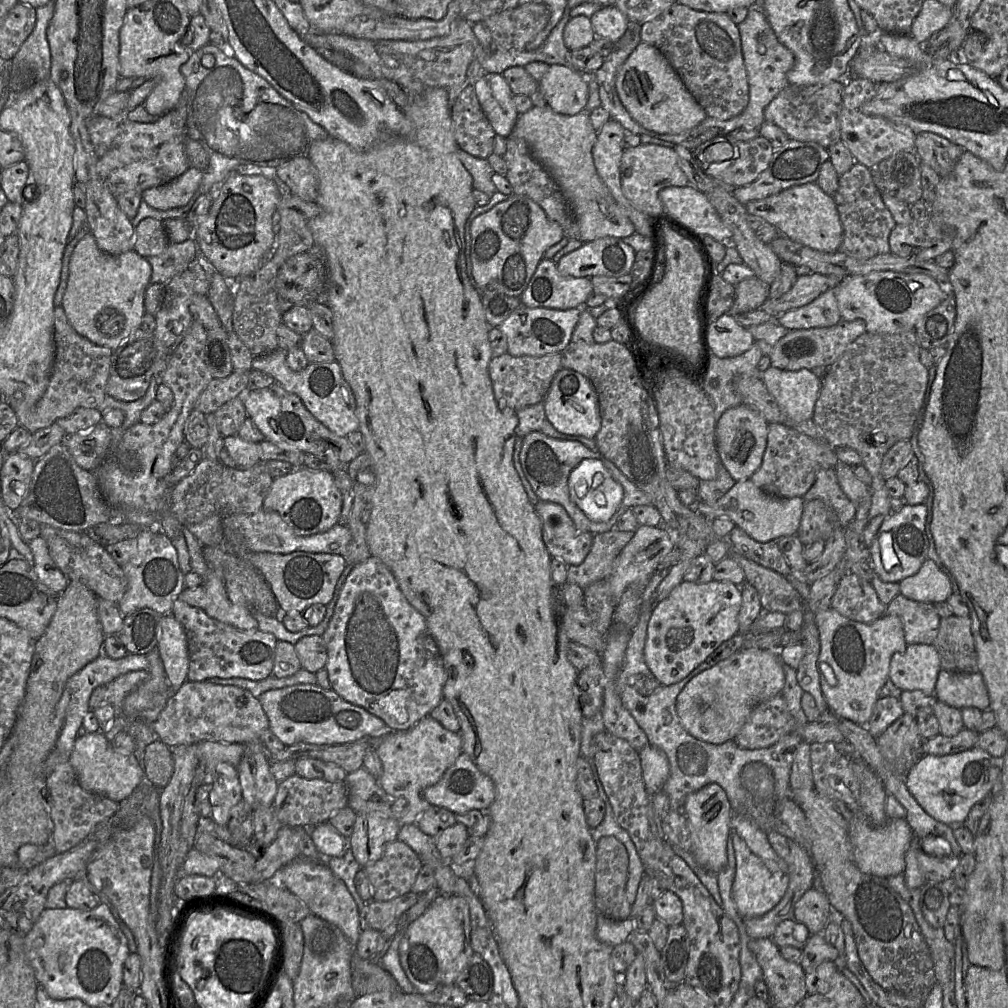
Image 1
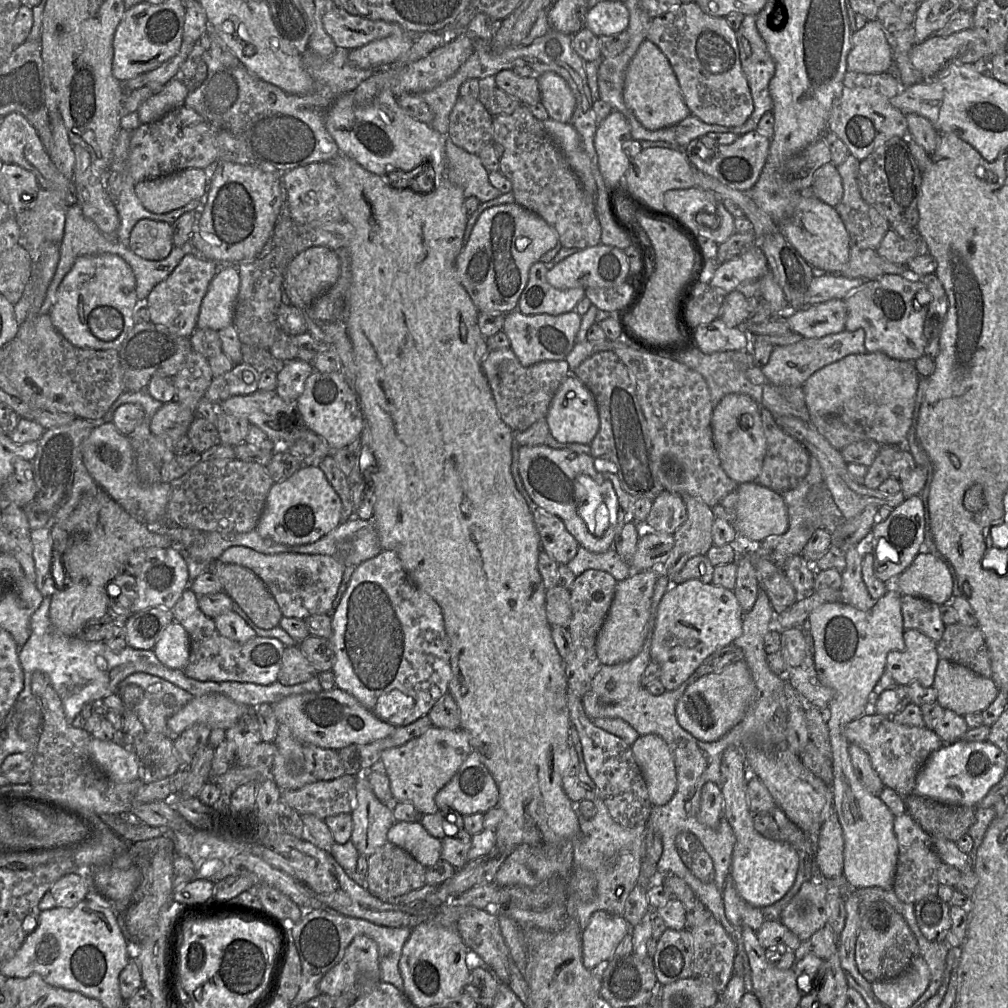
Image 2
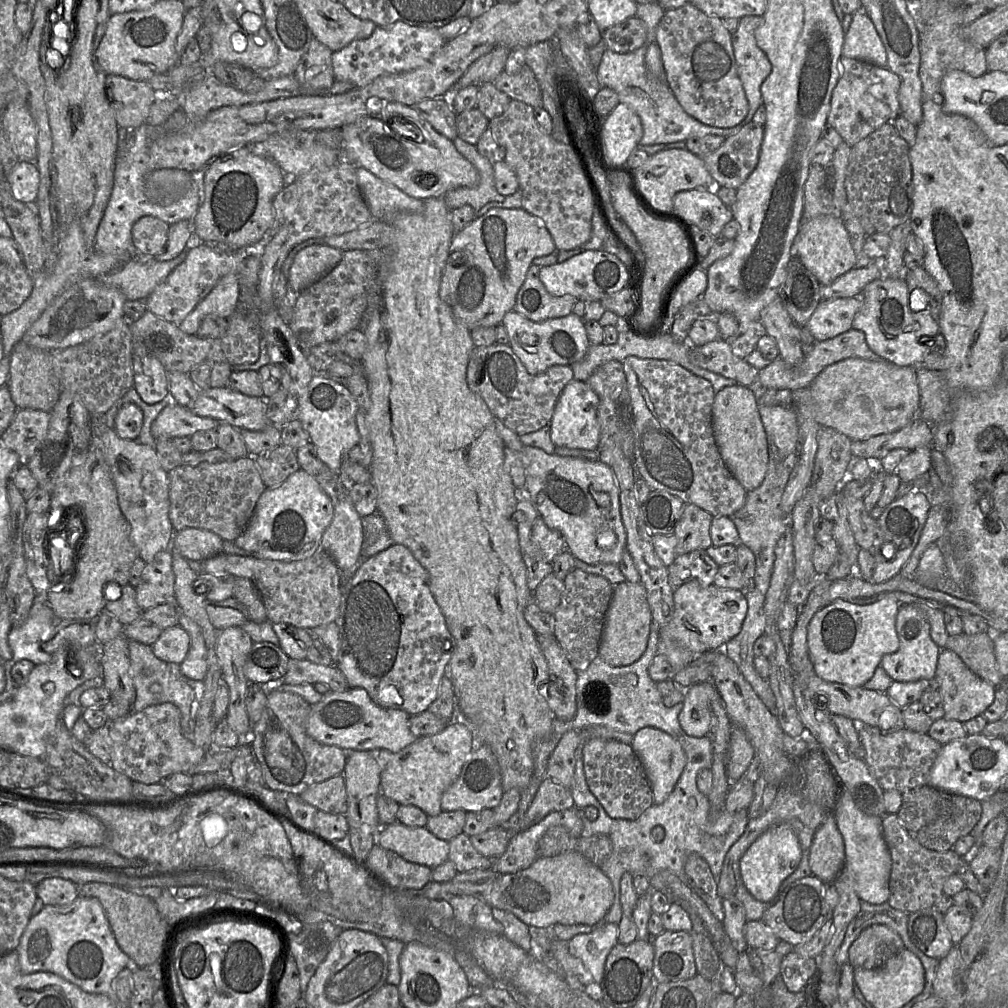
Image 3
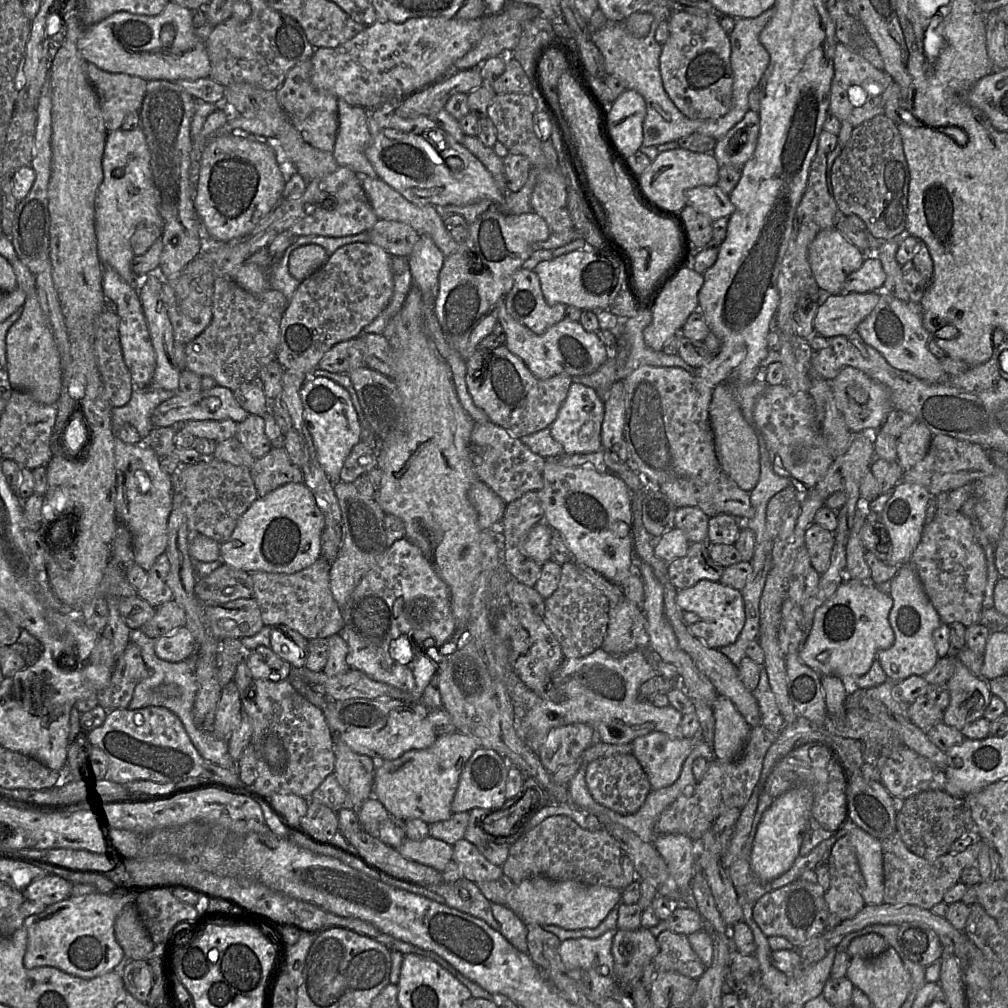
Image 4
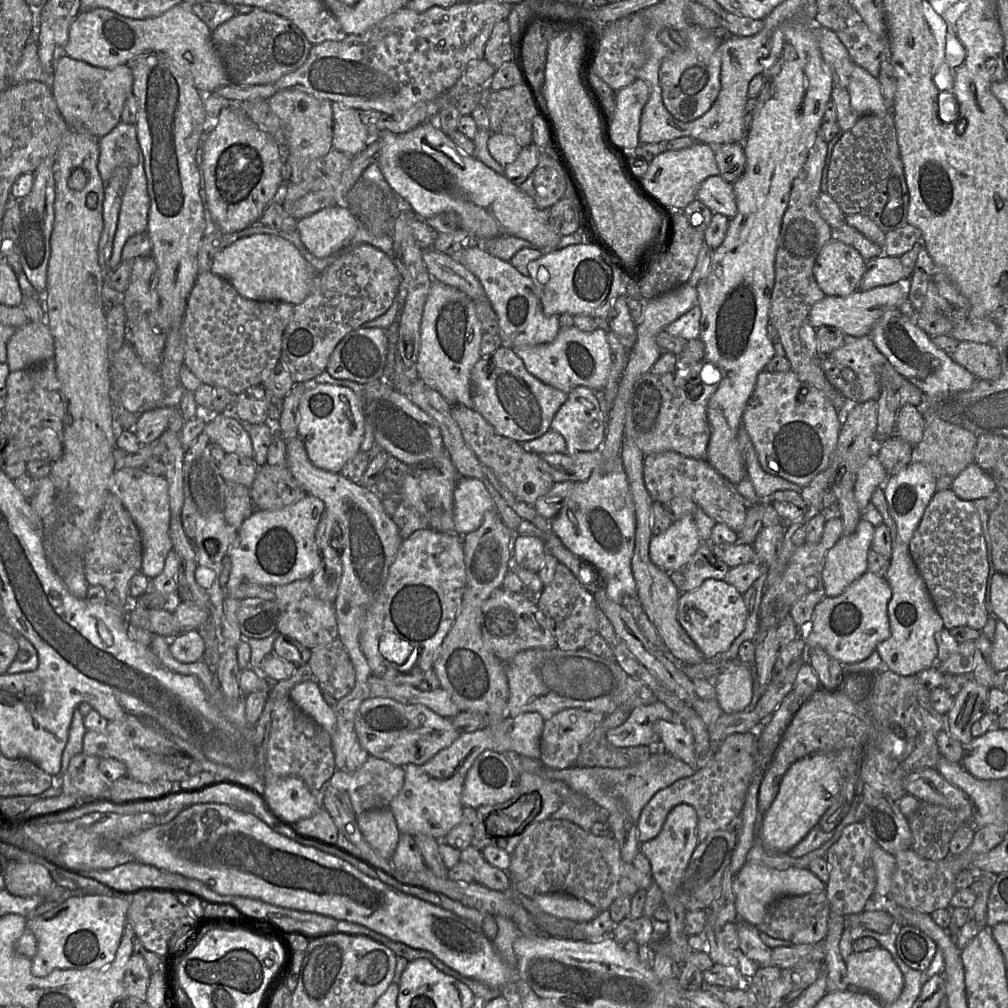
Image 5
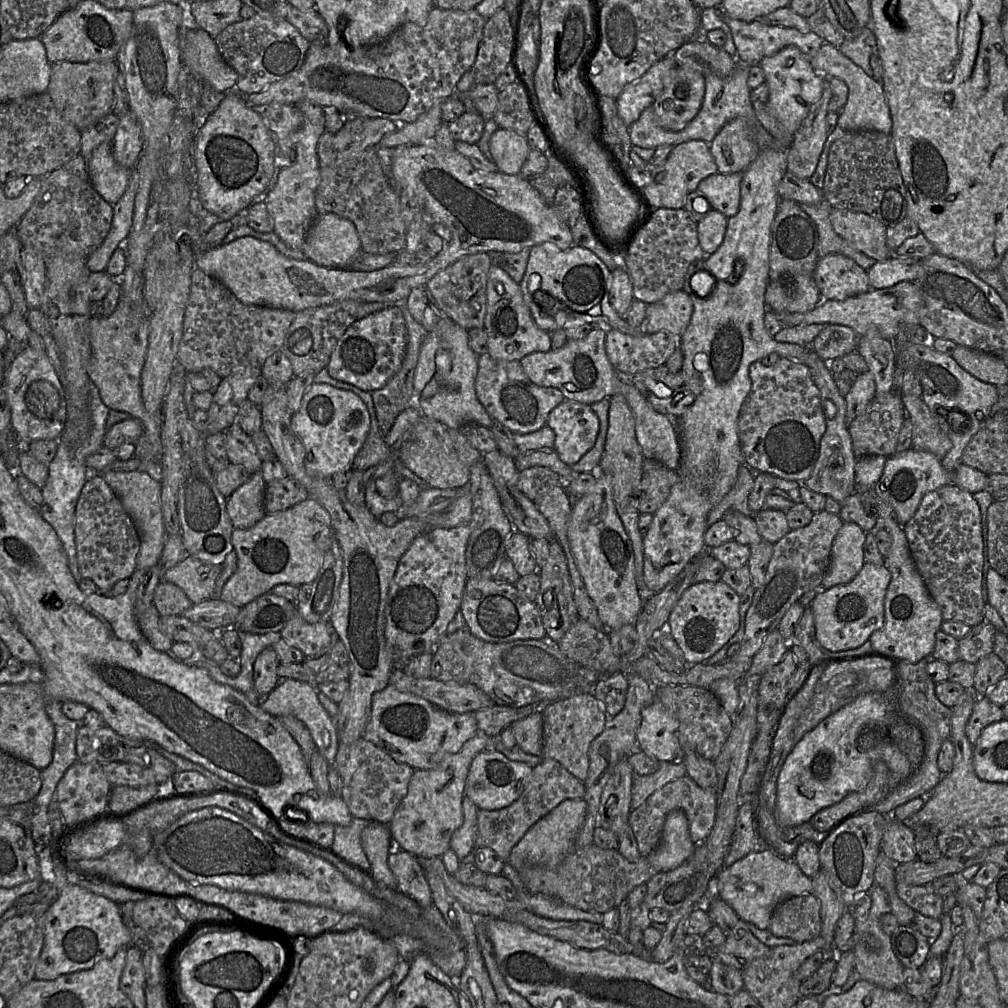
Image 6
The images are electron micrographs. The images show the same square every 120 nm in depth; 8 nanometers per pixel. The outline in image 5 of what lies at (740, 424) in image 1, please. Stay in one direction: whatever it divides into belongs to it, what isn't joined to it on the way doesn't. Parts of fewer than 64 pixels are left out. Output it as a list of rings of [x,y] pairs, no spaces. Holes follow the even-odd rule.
[[[708,406],[707,417],[710,425],[707,461],[719,474],[736,485],[746,477],[737,435],[730,429],[718,407]]]

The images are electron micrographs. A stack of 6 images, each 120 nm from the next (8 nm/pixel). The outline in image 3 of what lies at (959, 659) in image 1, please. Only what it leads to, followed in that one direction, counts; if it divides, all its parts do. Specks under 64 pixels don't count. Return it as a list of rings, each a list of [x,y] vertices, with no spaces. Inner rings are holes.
[[[991,632],[949,636],[945,649],[955,652],[965,665],[982,680],[998,688],[1004,681],[994,653],[994,634]]]

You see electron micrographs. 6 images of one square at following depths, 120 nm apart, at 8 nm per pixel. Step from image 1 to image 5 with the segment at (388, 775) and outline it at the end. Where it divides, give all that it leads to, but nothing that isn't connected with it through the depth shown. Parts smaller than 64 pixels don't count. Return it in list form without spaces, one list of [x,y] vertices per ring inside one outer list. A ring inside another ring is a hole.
[[[537,712],[522,713],[514,718],[507,716],[498,724],[462,733],[448,747],[440,750],[422,765],[406,764],[403,767],[404,783],[390,802],[400,834],[431,836],[439,841],[459,824],[462,818],[461,802],[465,776],[474,760],[485,750],[506,753],[514,751],[521,757],[540,759],[540,738],[544,720]]]

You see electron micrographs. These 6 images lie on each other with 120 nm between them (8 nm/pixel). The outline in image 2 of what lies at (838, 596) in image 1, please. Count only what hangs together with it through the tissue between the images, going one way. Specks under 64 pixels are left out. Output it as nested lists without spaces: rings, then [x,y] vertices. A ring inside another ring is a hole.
[[[851,546],[845,551],[846,567],[842,571],[842,601],[861,611],[870,610],[875,600],[862,578],[863,546]]]

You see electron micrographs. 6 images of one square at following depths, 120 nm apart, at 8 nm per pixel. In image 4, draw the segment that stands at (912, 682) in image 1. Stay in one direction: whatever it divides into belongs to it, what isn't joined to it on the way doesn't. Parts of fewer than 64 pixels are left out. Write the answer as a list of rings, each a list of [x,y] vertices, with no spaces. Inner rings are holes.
[[[906,563],[898,567],[896,575],[890,580],[889,594],[893,599],[889,622],[894,631],[895,640],[890,648],[878,653],[877,659],[888,679],[893,682],[903,681],[912,675],[924,676],[939,659],[933,632],[942,624],[941,619],[912,564]]]

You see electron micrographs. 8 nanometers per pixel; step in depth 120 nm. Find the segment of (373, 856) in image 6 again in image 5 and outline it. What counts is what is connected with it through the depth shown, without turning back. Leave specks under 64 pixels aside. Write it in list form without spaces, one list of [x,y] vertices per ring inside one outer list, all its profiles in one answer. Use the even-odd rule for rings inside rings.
[[[389,808],[372,809],[357,815],[357,824],[368,844],[383,858],[391,859],[400,832]]]

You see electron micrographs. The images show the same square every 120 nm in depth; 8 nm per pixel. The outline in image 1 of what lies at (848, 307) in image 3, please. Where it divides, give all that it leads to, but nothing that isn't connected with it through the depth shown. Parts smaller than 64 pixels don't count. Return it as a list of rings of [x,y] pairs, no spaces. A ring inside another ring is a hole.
[[[829,289],[812,302],[777,316],[777,322],[788,330],[831,327],[841,321],[833,289]]]

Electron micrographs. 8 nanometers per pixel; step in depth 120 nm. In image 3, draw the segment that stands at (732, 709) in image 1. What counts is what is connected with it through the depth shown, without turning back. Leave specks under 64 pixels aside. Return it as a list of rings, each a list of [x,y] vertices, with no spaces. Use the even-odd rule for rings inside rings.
[[[712,681],[697,683],[684,692],[684,705],[678,718],[684,732],[692,737],[703,737],[710,733],[710,703],[717,689]]]

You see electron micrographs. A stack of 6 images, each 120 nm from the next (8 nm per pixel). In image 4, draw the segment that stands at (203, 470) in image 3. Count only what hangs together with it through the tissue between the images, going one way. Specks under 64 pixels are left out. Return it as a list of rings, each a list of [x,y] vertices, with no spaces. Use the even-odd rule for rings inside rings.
[[[208,457],[171,474],[173,504],[181,507],[190,532],[199,532],[223,543],[230,539],[240,517],[258,498],[250,468]]]

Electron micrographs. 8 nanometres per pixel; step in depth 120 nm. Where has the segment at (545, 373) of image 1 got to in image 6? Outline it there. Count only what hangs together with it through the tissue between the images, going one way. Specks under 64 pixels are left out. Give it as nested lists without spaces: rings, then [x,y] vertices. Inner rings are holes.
[[[488,353],[478,356],[475,390],[478,400],[491,419],[518,434],[528,434],[547,425],[549,413],[565,400],[557,388],[541,387],[532,383],[520,361],[497,360]]]

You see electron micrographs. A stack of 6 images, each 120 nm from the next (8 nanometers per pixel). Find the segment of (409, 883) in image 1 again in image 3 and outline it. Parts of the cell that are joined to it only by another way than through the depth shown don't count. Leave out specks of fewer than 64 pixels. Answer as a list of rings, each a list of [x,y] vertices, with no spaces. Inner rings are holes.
[[[377,843],[366,863],[370,876],[395,889],[421,889],[432,880],[432,868],[407,861]]]

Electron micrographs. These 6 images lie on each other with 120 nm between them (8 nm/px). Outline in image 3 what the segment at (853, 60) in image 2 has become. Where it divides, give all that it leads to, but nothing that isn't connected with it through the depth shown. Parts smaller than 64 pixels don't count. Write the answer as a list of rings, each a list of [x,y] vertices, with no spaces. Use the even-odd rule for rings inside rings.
[[[863,9],[852,15],[852,22],[845,34],[842,56],[887,67],[887,54],[869,16]]]

